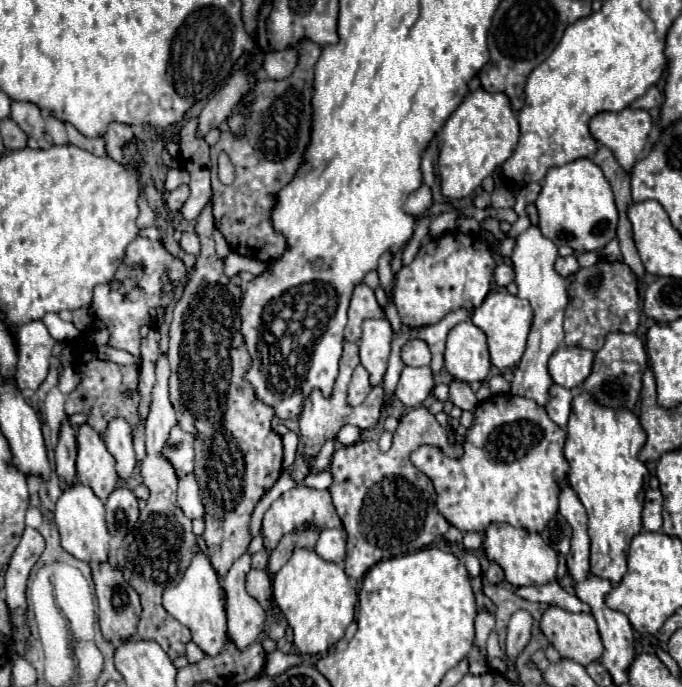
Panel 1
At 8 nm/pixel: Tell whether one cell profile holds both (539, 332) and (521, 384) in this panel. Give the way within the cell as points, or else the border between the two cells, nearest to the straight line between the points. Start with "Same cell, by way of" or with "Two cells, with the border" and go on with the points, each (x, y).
Same cell, by way of (534, 355), (525, 384)

